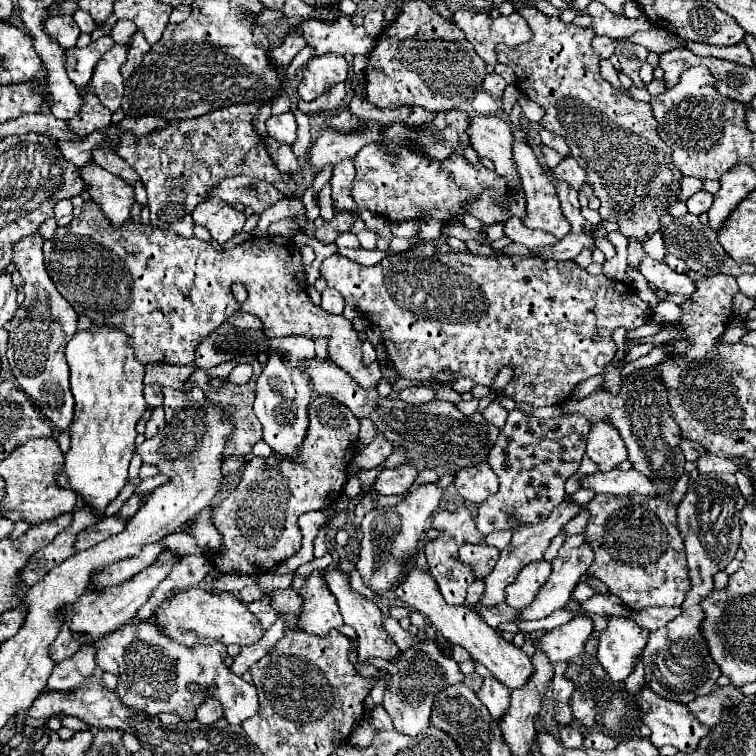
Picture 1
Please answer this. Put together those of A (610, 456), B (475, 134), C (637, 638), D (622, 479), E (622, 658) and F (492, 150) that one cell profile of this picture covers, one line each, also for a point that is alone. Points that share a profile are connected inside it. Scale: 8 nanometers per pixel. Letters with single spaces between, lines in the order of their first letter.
A
B F
C E
D

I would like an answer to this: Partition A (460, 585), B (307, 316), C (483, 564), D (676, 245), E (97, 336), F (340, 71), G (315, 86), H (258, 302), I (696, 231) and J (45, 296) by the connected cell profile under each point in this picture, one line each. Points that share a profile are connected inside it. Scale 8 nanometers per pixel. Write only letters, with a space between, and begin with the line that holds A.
A
B H
C
D I
E
F G
J

